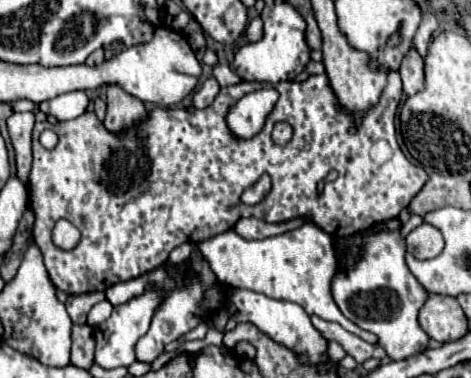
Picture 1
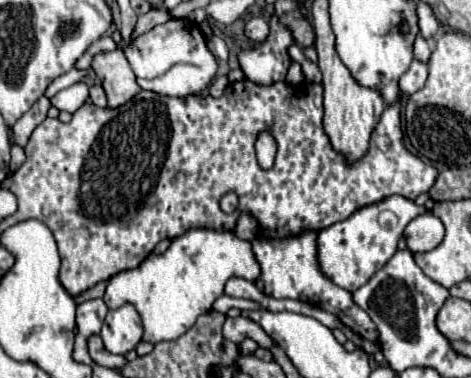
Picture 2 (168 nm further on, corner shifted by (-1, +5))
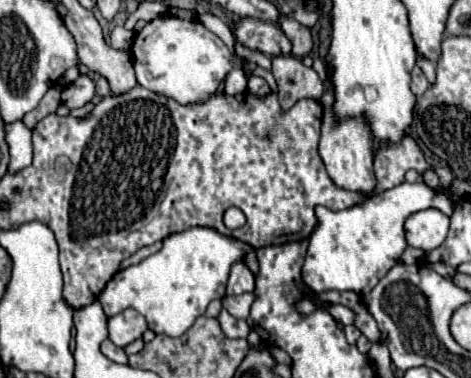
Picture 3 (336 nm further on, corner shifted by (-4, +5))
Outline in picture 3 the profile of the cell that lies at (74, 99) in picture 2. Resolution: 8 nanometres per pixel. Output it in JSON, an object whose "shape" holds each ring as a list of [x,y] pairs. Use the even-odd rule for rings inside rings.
{"shape":[[[81,74],[75,82],[67,84],[61,92],[61,100],[67,108],[79,108],[85,106],[87,102],[91,102],[95,96],[95,84],[91,78],[87,78],[85,74]]]}

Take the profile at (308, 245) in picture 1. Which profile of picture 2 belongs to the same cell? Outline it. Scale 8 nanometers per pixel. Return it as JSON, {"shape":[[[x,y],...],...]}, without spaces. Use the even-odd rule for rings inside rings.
{"shape":[[[302,232],[298,236],[290,236],[284,240],[264,240],[264,238],[254,238],[252,240],[254,254],[258,258],[258,264],[262,268],[262,276],[256,280],[256,286],[272,298],[290,298],[290,300],[302,300],[312,306],[318,306],[334,316],[338,320],[352,328],[358,336],[364,340],[376,342],[378,340],[378,330],[376,324],[370,320],[370,316],[354,304],[352,292],[338,288],[332,284],[318,268],[318,250],[316,250],[316,232]]]}

